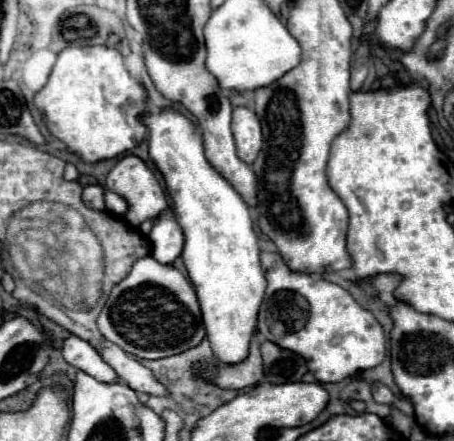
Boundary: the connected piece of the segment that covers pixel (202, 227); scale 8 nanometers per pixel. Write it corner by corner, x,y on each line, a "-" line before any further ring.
165,109
159,115
145,113
141,119
149,129
149,155
163,173
175,203
175,219
185,235
181,257
199,297
215,361
219,365
243,363
249,355
249,343
257,327
257,313
267,287
247,203
209,165
203,155
201,135
187,117

